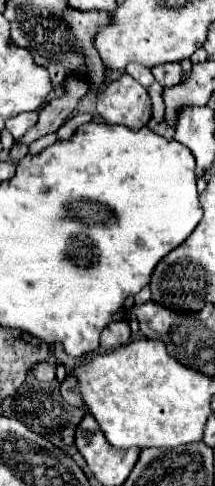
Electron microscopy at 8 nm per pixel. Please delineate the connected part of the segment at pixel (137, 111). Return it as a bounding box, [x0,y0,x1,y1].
[96,73,152,129]

